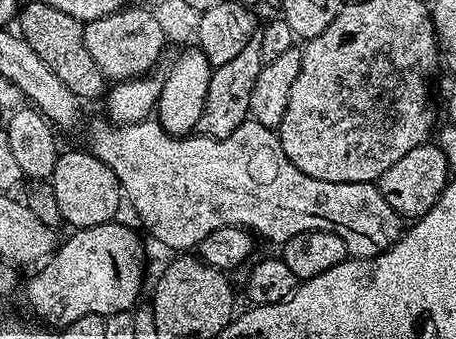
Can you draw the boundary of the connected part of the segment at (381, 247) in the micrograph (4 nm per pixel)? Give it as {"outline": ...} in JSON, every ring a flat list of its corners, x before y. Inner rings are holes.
{"outline":[[148,117,136,123,120,123,116,125,114,122,95,123,88,133,87,139,89,150,92,155,96,155,105,165,109,165,109,169,113,169,113,173,119,182,119,190,124,196,127,195,131,199,135,199,131,203,133,210,139,214,139,219,143,222,142,230,152,235,157,242,169,250,175,251,171,253,187,253,192,249,198,248,199,242,205,237,209,237,209,233,213,233,213,229,225,229,226,227,246,227,248,231,254,233,260,240,272,239,275,245,281,245,285,241,289,241,289,237,297,237,297,233,305,233,313,229,321,229,329,233,337,233,337,237,341,237,341,241,345,241,348,252,356,259,368,259,374,255,385,253,399,238,402,237,405,230,405,220,403,216,398,215,393,209,393,205,389,205,389,201,385,201,385,197,381,194,375,183,334,183,333,181,317,181,317,177,309,177,309,173,301,173,301,169,297,169,297,165,293,165,293,161,289,161,289,157,285,157,285,149,281,149,281,141,278,134,272,128,261,125,257,120,248,118,246,123,242,123,237,129,233,129,233,133,229,133,229,137,224,139,214,139,208,135,192,133,185,136,170,135,165,133,165,129,154,118]]}

